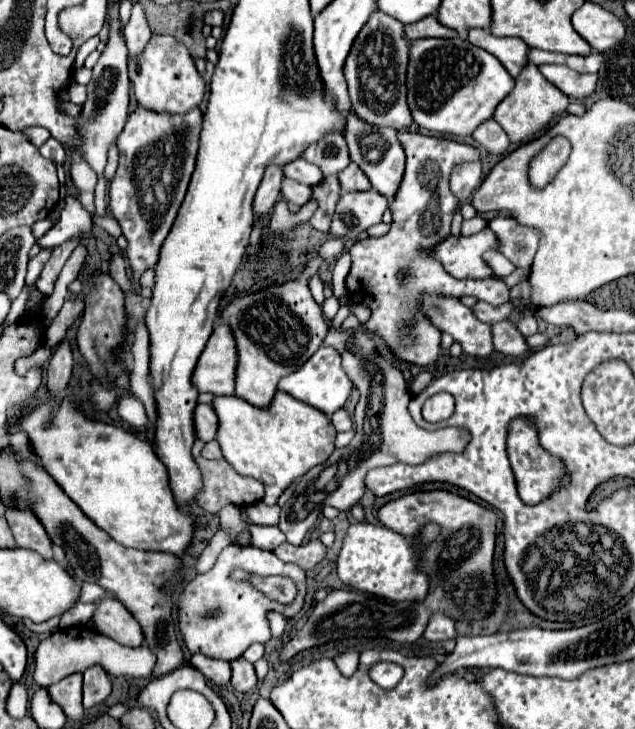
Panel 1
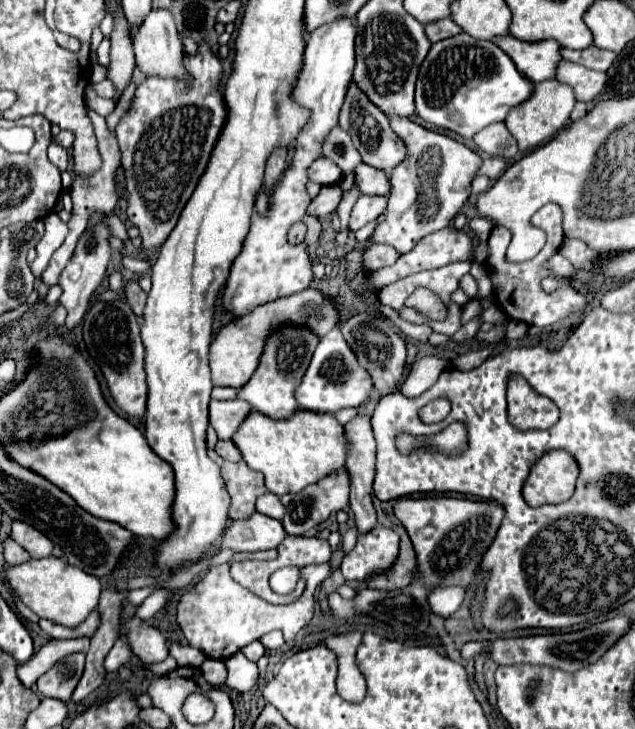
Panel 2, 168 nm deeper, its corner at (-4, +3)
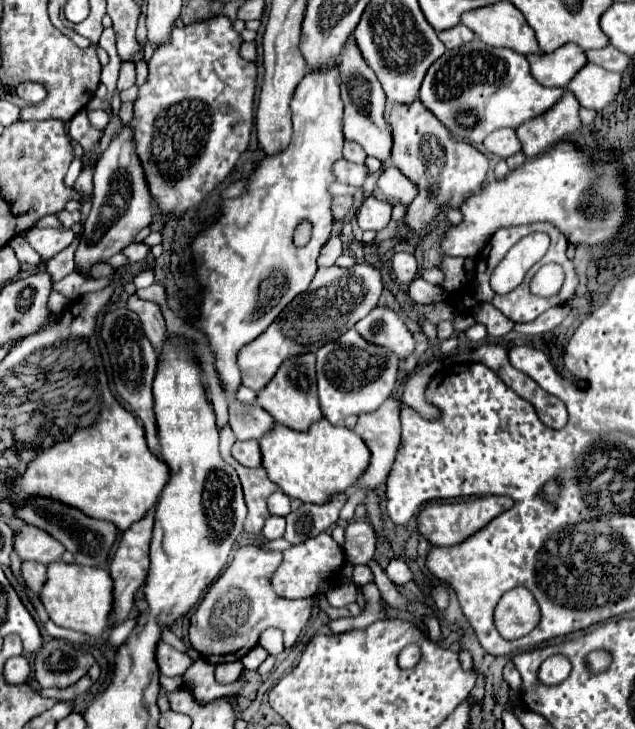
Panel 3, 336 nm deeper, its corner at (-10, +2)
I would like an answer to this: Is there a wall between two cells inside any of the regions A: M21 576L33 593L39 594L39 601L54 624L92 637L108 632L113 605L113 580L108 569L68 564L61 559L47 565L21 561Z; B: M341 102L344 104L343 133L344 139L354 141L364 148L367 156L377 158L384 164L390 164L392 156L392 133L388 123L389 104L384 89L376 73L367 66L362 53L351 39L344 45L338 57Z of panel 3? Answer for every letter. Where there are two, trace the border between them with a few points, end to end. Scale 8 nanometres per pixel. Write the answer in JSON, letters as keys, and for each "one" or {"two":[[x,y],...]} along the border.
{"A":{"two":[[47,565],[45,579],[38,593]]},"B":"one"}

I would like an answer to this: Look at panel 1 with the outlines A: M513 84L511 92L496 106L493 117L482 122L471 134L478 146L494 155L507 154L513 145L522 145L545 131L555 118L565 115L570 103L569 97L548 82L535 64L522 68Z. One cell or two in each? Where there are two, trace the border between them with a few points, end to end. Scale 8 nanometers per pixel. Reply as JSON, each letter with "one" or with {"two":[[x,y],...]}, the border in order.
{"A":{"two":[[493,117],[504,131],[513,144]]}}

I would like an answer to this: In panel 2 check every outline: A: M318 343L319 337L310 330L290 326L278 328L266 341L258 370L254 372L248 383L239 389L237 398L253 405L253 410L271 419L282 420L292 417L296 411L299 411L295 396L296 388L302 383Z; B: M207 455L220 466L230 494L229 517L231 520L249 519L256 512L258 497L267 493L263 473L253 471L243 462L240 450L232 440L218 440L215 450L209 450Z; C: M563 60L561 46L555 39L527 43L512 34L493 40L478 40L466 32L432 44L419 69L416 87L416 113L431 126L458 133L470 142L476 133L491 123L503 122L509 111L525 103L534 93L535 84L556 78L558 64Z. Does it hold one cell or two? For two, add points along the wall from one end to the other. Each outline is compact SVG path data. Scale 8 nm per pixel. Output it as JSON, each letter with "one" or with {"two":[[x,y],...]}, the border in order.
{"A":"one","B":{"two":[[215,450],[217,454],[226,460],[242,461]]},"C":{"two":[[492,41],[509,57],[517,70],[534,84]]}}

